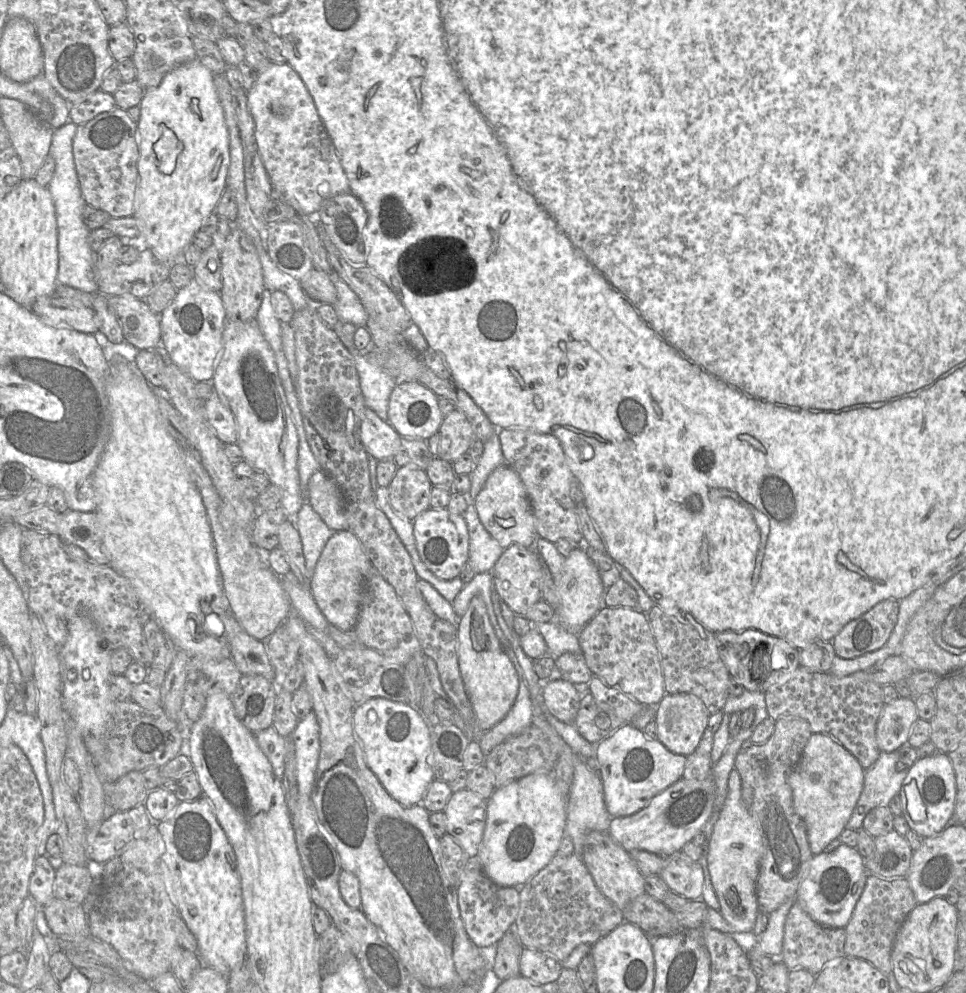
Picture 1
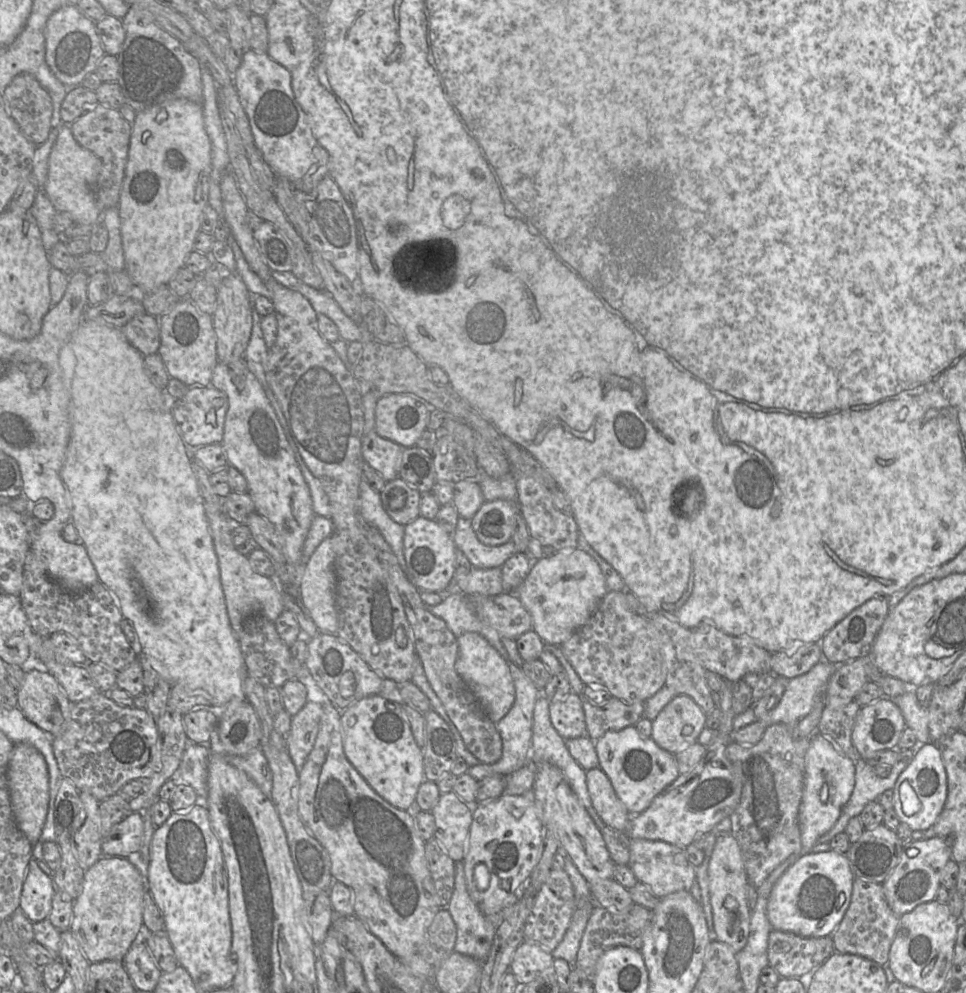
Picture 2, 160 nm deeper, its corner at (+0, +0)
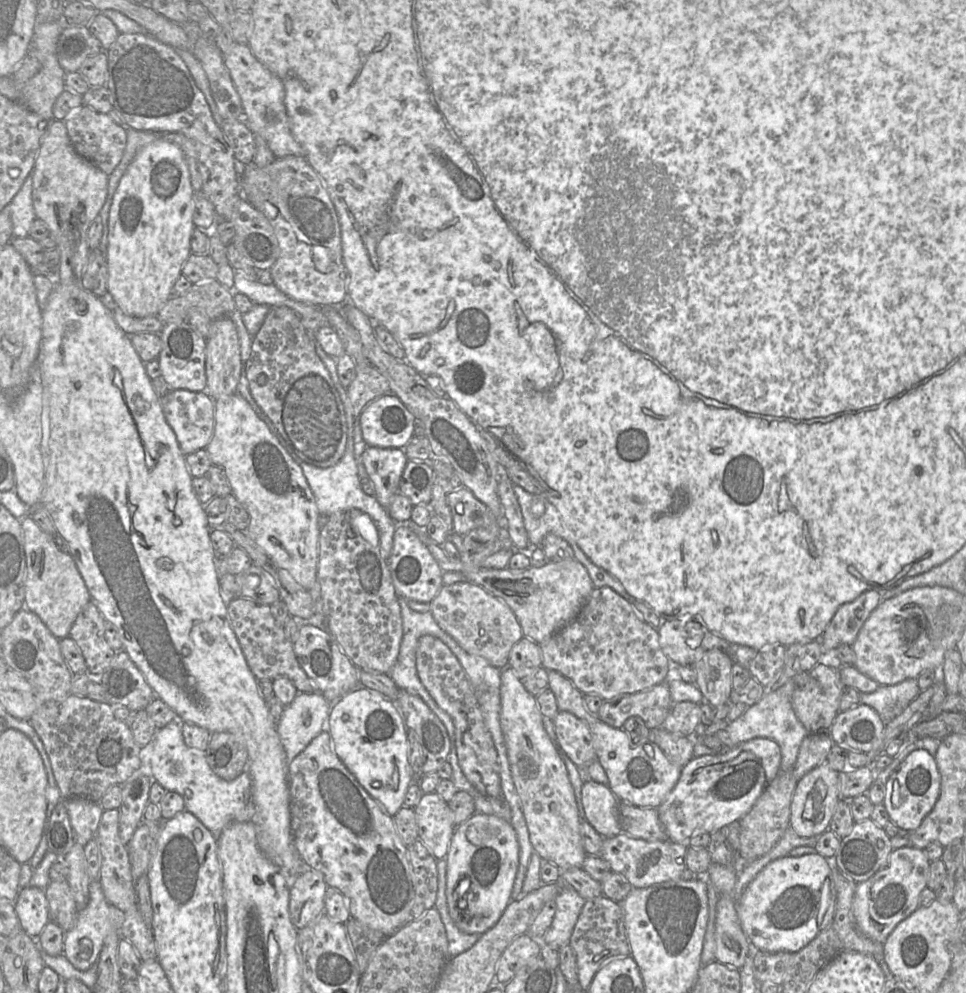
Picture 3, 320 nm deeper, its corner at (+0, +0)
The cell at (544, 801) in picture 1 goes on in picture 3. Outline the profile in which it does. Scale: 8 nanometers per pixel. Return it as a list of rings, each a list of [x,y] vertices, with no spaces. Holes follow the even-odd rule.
[[[475,812],[466,821],[458,825],[452,835],[446,860],[446,897],[451,916],[459,930],[469,934],[482,935],[501,917],[511,900],[511,891],[519,863],[519,845],[516,833],[509,821],[496,815]],[[463,880],[469,883],[464,897],[458,896],[457,889]],[[462,911],[469,916],[465,919]]]

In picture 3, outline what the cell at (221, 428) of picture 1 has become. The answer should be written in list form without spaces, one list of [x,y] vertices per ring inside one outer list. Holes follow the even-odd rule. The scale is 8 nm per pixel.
[[[174,389],[159,400],[165,420],[173,430],[182,453],[186,456],[205,449],[213,435],[215,400],[205,391],[193,392],[185,389]]]

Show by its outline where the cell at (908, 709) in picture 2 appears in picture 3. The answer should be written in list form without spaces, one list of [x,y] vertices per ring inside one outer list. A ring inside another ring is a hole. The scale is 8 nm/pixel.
[[[918,679],[904,680],[895,685],[879,686],[870,693],[861,693],[860,703],[873,708],[886,724],[899,715],[919,694]]]

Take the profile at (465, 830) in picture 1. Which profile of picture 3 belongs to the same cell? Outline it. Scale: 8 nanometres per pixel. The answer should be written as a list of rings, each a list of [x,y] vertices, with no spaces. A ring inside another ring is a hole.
[[[435,792],[423,794],[414,812],[418,839],[436,860],[444,859],[456,829],[454,815],[447,802]]]

